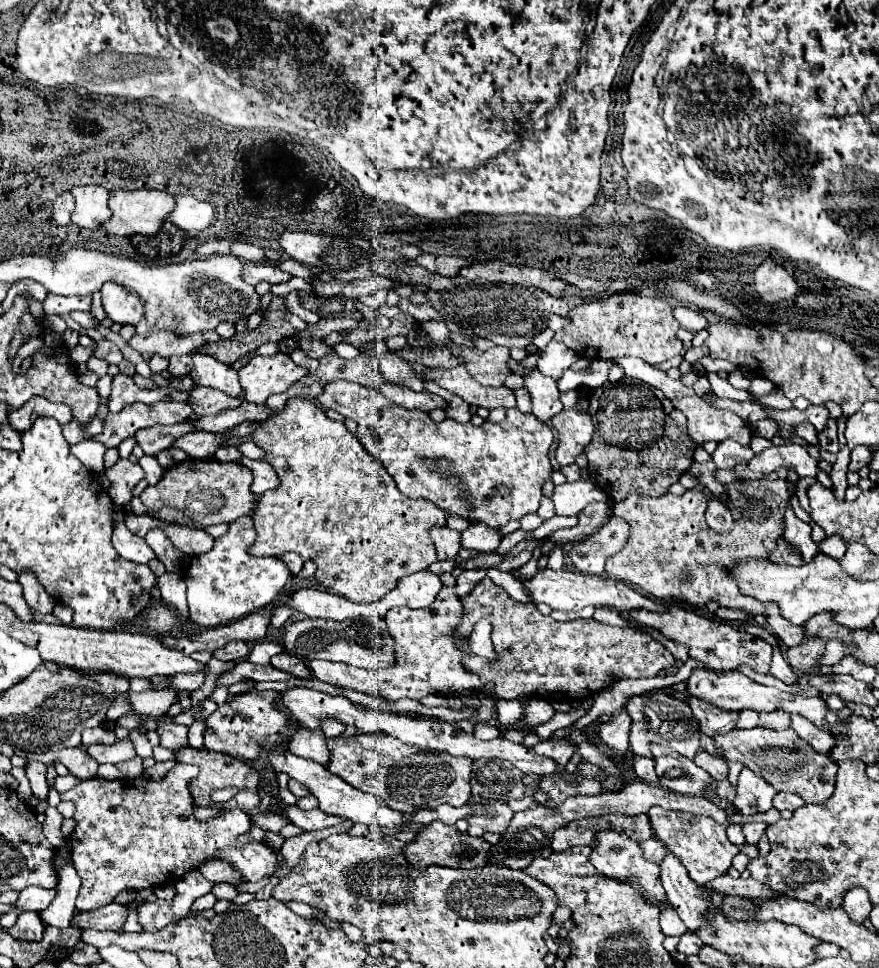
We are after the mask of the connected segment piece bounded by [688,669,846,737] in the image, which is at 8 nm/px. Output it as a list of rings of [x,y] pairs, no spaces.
[[[694,669],[690,679],[688,679],[688,693],[692,693],[692,697],[710,701],[722,709],[732,709],[732,711],[738,711],[738,709],[756,709],[756,711],[782,709],[786,713],[798,713],[804,719],[812,721],[816,727],[822,727],[822,731],[830,733],[832,737],[846,737],[844,731],[834,731],[832,725],[826,721],[826,715],[830,713],[830,709],[826,707],[822,697],[802,697],[802,695],[794,695],[794,693],[784,693],[784,691],[778,691],[774,687],[754,683],[738,671],[728,671],[722,675],[716,675],[716,673],[710,673],[706,669]]]

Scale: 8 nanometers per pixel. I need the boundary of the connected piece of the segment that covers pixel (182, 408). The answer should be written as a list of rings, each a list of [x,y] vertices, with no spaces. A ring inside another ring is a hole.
[[[160,401],[160,403],[132,403],[132,407],[124,407],[120,415],[110,415],[104,419],[104,431],[92,439],[104,443],[104,447],[118,447],[126,437],[132,437],[142,427],[154,425],[172,425],[180,423],[192,415],[192,405],[176,403],[176,401]]]

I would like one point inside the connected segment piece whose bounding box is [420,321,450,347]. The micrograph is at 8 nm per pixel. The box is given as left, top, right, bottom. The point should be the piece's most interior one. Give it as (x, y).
(436, 330)

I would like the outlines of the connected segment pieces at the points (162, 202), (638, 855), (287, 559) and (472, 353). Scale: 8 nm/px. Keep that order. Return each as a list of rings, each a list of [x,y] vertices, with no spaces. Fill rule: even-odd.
[[[140,189],[140,191],[112,191],[110,193],[110,209],[112,217],[102,225],[110,235],[122,235],[131,237],[136,234],[154,236],[160,231],[160,225],[170,217],[170,213],[176,207],[176,201],[172,195],[164,191],[154,189]]]
[[[598,831],[596,833],[596,843],[592,845],[592,853],[590,853],[590,863],[604,875],[612,877],[612,879],[618,879],[622,883],[628,883],[628,881],[634,881],[638,883],[644,893],[642,897],[648,899],[650,903],[664,903],[666,901],[666,895],[664,895],[664,887],[660,883],[660,867],[656,863],[650,863],[642,857],[642,851],[640,851],[640,845],[632,839],[628,839],[628,835],[620,835],[616,831]]]
[[[284,553],[284,555],[280,555],[278,559],[286,563],[286,567],[288,567],[288,571],[290,571],[292,575],[298,575],[298,573],[302,571],[302,567],[304,567],[302,557],[296,555],[296,553]]]
[[[462,347],[462,355],[468,361],[466,367],[470,375],[482,385],[500,387],[504,385],[504,379],[510,375],[510,369],[506,365],[510,355],[506,347],[492,347],[490,351],[484,351],[484,353],[478,349]]]

